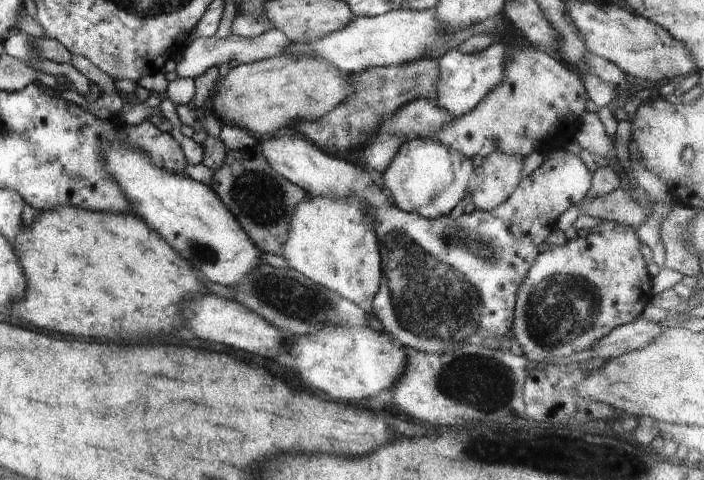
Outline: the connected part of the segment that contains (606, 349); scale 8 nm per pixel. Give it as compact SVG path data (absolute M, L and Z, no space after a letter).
M641 316L631 323L617 326L611 330L595 344L594 349L598 356L611 360L622 356L624 353L640 350L658 338L663 330L664 327L658 323L648 321Z

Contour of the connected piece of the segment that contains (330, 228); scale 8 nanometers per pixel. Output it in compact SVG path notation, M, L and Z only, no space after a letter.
M318 195L300 201L292 215L288 238L281 251L291 269L297 270L328 290L341 294L354 304L369 308L375 294L379 291L383 264L373 215L367 212L367 208L363 209L359 201L351 197L338 199L331 195Z

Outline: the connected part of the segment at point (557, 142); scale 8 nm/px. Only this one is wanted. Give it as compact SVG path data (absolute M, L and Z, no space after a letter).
M518 35L508 36L509 62L502 84L488 93L469 113L456 117L434 140L443 142L466 158L488 156L494 151L520 155L563 148L586 111L588 99L582 78L554 54L528 44Z

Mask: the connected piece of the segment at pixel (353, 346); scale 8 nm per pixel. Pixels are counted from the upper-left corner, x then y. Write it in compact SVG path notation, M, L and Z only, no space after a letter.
M323 327L322 331L315 331L309 335L292 339L290 354L296 364L296 372L302 376L306 384L312 388L322 390L324 394L332 394L334 400L340 402L352 402L352 400L364 400L376 396L380 390L393 390L400 380L407 365L405 347L396 343L384 330L374 330L366 327Z

